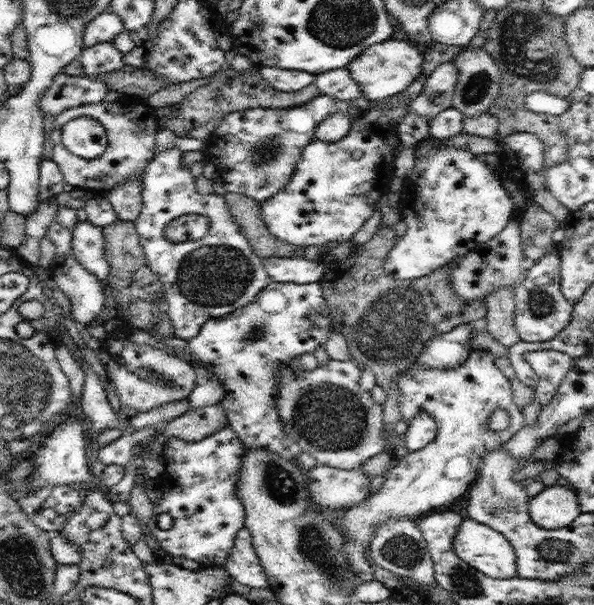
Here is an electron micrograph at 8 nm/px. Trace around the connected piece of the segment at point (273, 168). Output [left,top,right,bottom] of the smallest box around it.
[202,95,361,203]

